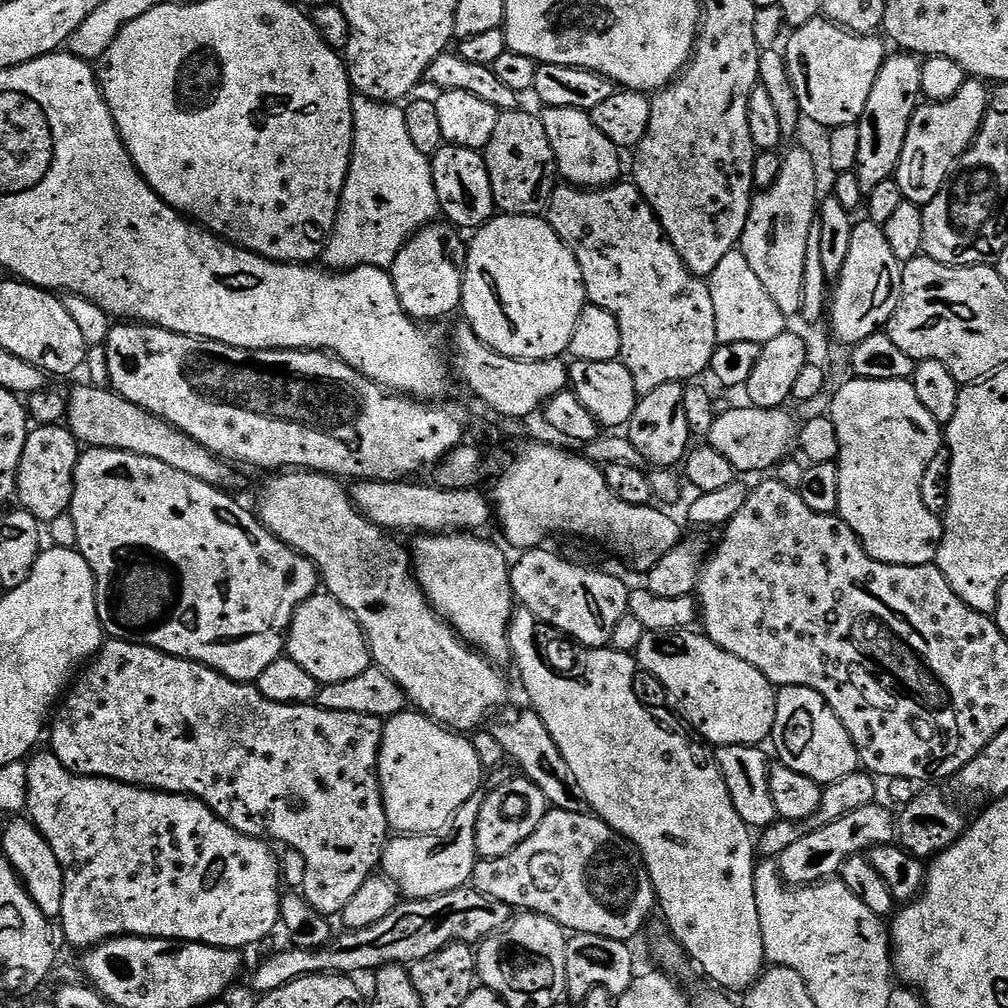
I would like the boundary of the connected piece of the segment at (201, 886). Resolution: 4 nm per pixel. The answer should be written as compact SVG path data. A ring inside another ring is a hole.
M51 750L39 752L37 751L26 764L28 770L26 812L32 823L46 838L46 842L50 842L62 866L64 893L58 924L67 943L69 940L74 947L80 948L79 950L88 950L97 944L103 944L105 940L115 940L118 936L158 936L162 940L189 940L219 948L244 950L247 944L256 944L259 940L266 939L275 928L278 928L281 923L282 877L277 853L272 853L273 845L267 839L247 836L234 830L209 810L206 804L192 796L182 796L174 792L156 792L152 788L139 788L133 784L123 784L117 780L107 780L97 776L75 776L70 770L66 770L66 766L62 766L62 762L58 762L58 758Z

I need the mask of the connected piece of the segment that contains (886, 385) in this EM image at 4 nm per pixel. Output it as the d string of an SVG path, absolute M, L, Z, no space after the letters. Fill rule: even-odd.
M851 378L836 392L836 397L832 400L830 415L834 422L834 430L838 430L838 446L840 447L840 458L838 461L838 515L840 519L847 522L854 530L854 534L860 539L860 545L870 553L874 559L883 564L901 564L902 566L922 566L935 561L936 551L940 545L940 539L944 533L944 526L939 515L936 516L928 509L928 504L924 501L924 475L928 472L928 467L932 464L932 459L942 452L942 426L922 406L918 398L918 390L914 390L911 379L874 381L859 378Z

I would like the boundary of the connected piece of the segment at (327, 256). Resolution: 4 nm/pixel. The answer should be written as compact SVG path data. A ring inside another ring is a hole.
M357 95L352 102L352 157L340 195L336 225L328 238L328 247L324 249L323 263L332 270L358 266L391 269L394 258L406 241L419 228L433 223L440 215L440 203L432 177L432 161L410 139L403 107L396 102L381 102Z

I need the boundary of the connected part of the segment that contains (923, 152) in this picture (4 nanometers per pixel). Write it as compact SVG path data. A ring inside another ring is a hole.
M968 78L958 94L949 100L924 102L917 107L910 118L910 130L906 130L906 146L902 146L902 158L894 177L905 200L923 206L940 193L984 125L989 103L989 85L985 81Z

